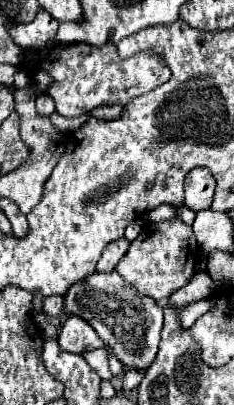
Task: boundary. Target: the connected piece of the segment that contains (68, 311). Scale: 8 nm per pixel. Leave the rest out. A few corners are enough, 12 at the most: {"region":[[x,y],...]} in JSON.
{"region":[[93,273],[63,295],[115,357],[147,369],[163,309],[121,275]]}

